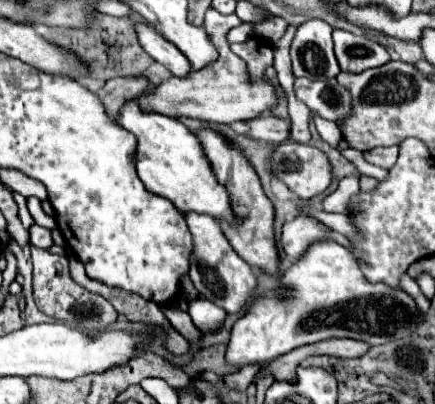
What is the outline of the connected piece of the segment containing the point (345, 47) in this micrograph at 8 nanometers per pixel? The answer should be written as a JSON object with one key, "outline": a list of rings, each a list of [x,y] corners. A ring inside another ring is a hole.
{"outline":[[[346,30],[332,32],[334,36],[334,52],[342,72],[364,72],[368,68],[382,66],[390,60],[384,46],[364,36],[354,36]]]}

